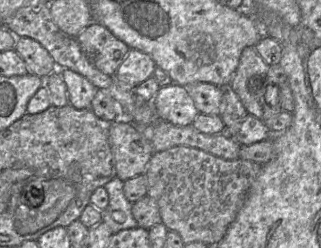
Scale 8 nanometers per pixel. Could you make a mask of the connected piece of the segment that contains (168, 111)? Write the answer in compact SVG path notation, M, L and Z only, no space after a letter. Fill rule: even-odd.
M175 83L159 88L152 105L160 119L175 126L190 126L199 114L186 88Z

